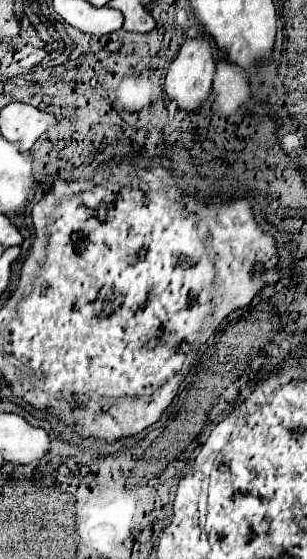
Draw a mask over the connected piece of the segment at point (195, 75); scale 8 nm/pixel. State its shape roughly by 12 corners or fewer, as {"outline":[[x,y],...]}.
{"outline":[[188,37],[164,89],[180,111],[198,113],[210,95],[210,43]]}

